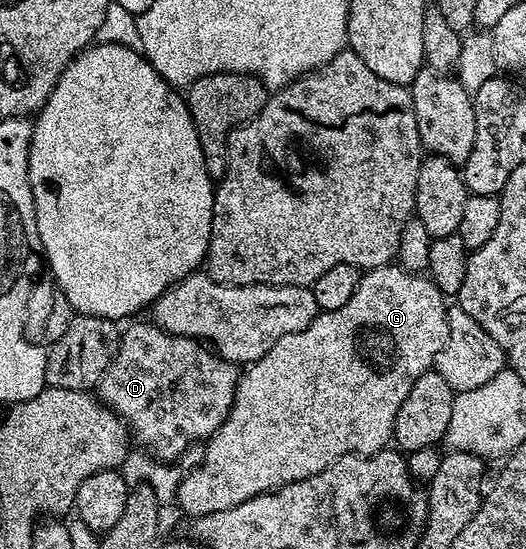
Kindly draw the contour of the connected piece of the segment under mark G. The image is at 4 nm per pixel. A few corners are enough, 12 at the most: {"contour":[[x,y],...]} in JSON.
{"contour":[[366,270],[347,305],[237,380],[189,517],[393,439],[447,341],[424,274]]}

